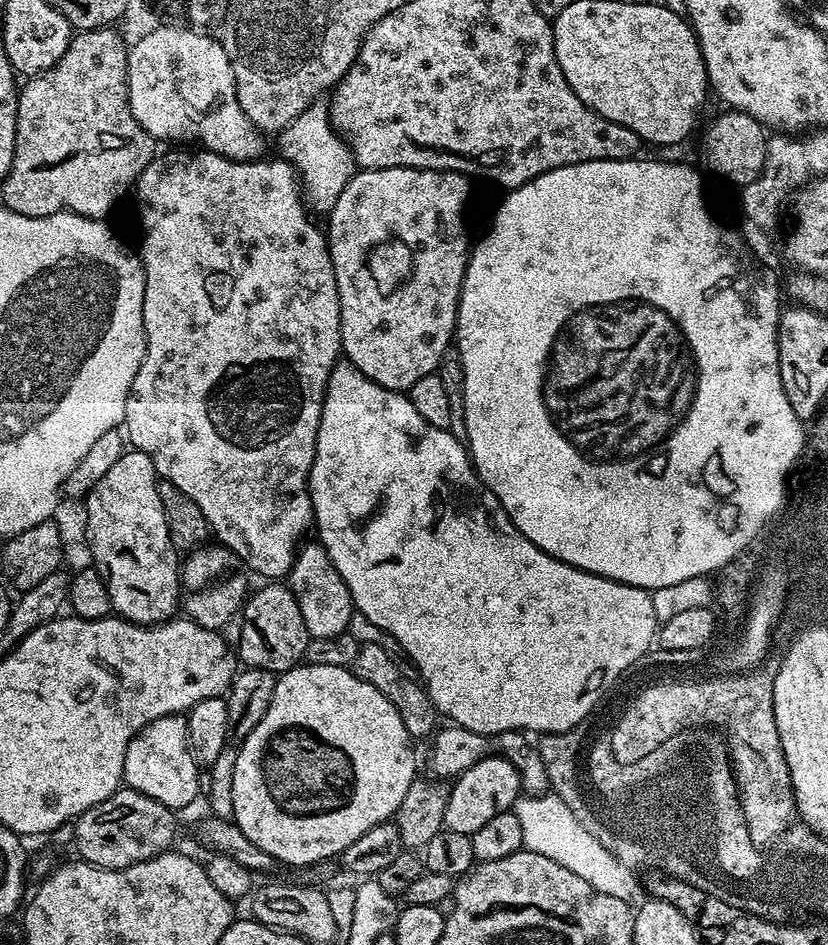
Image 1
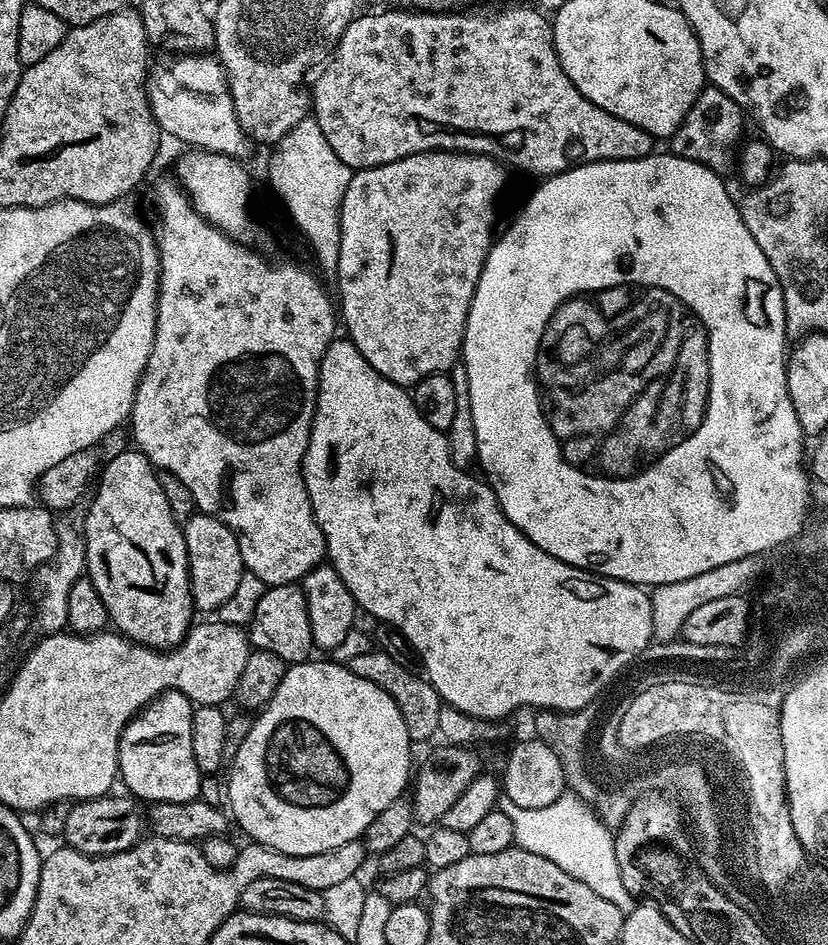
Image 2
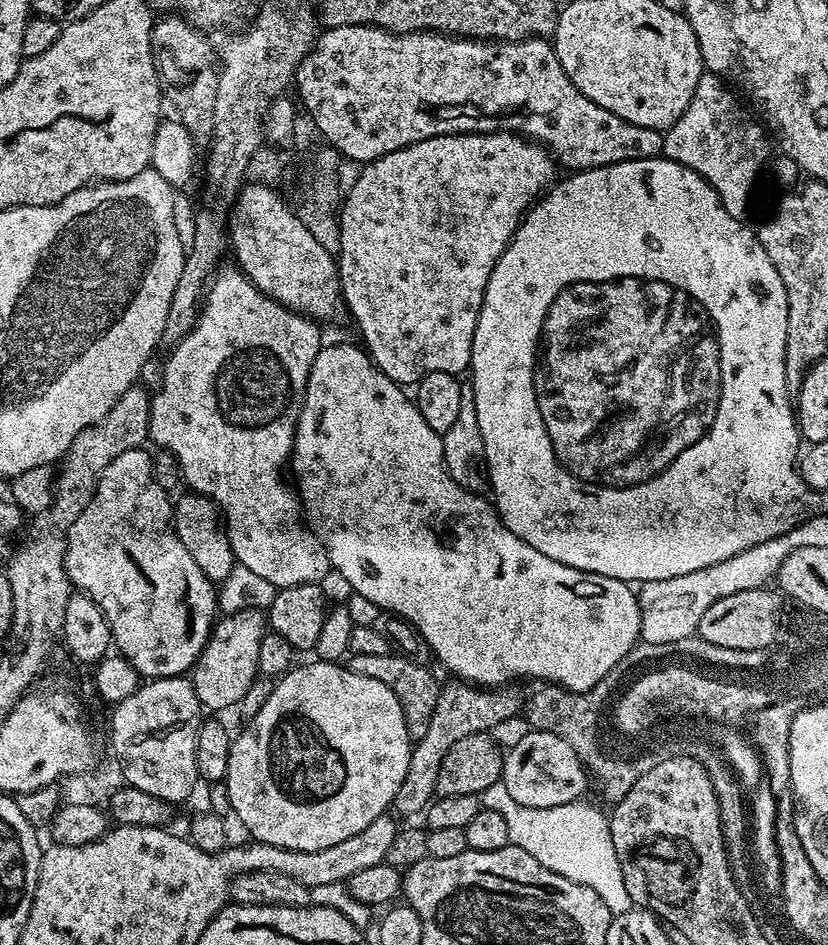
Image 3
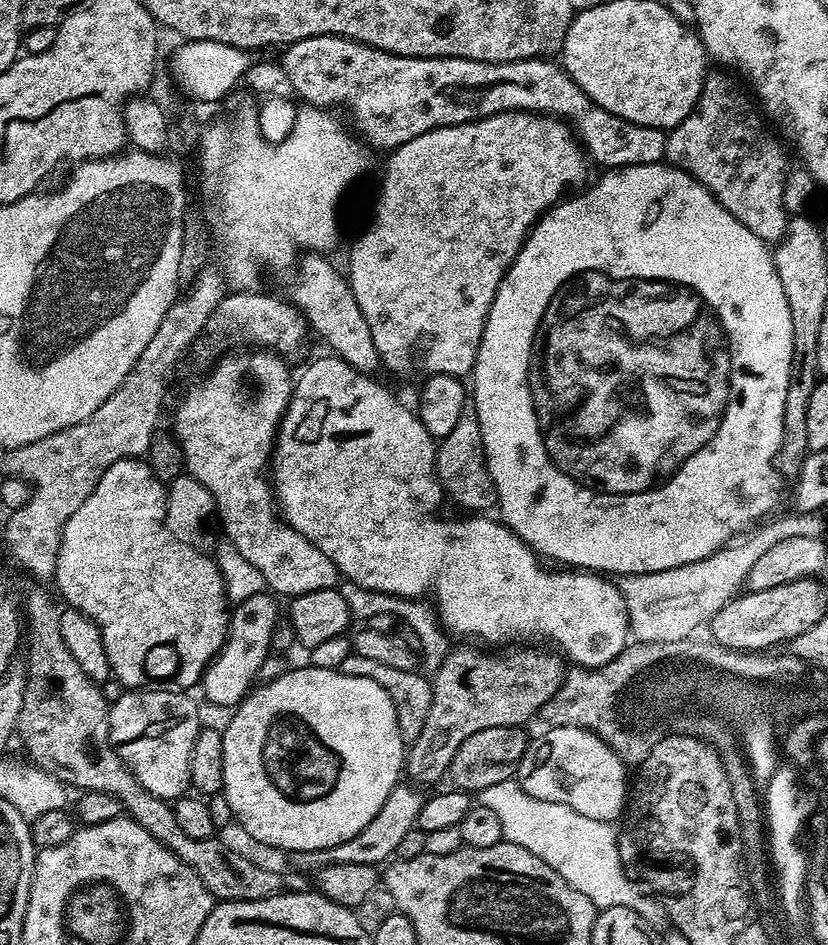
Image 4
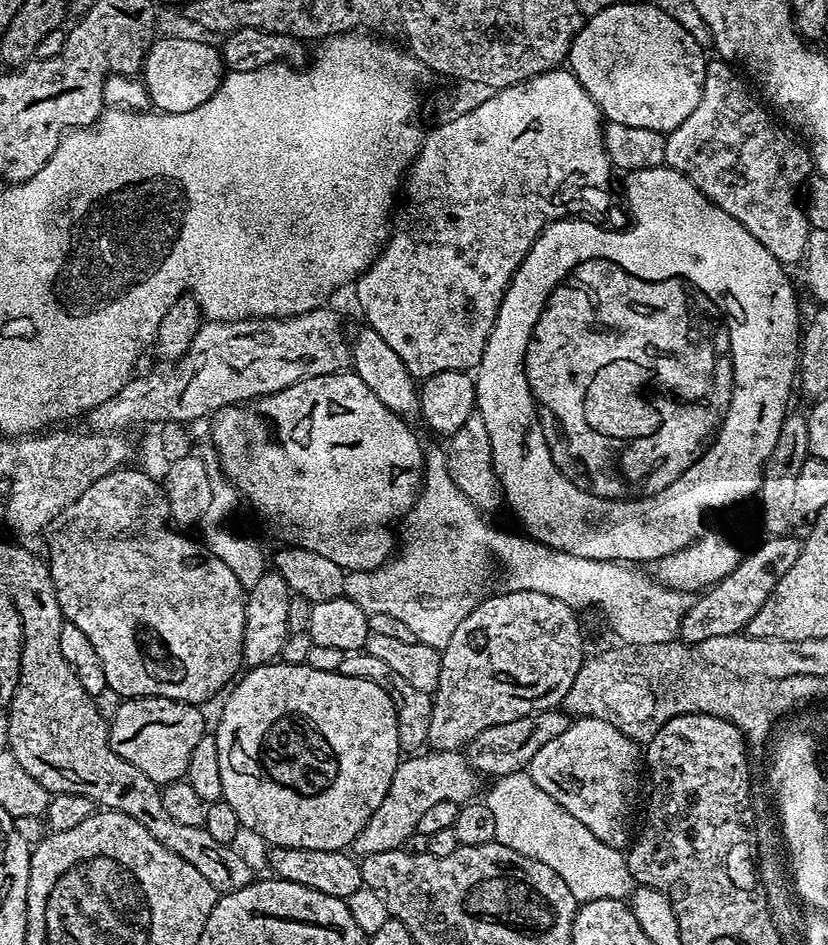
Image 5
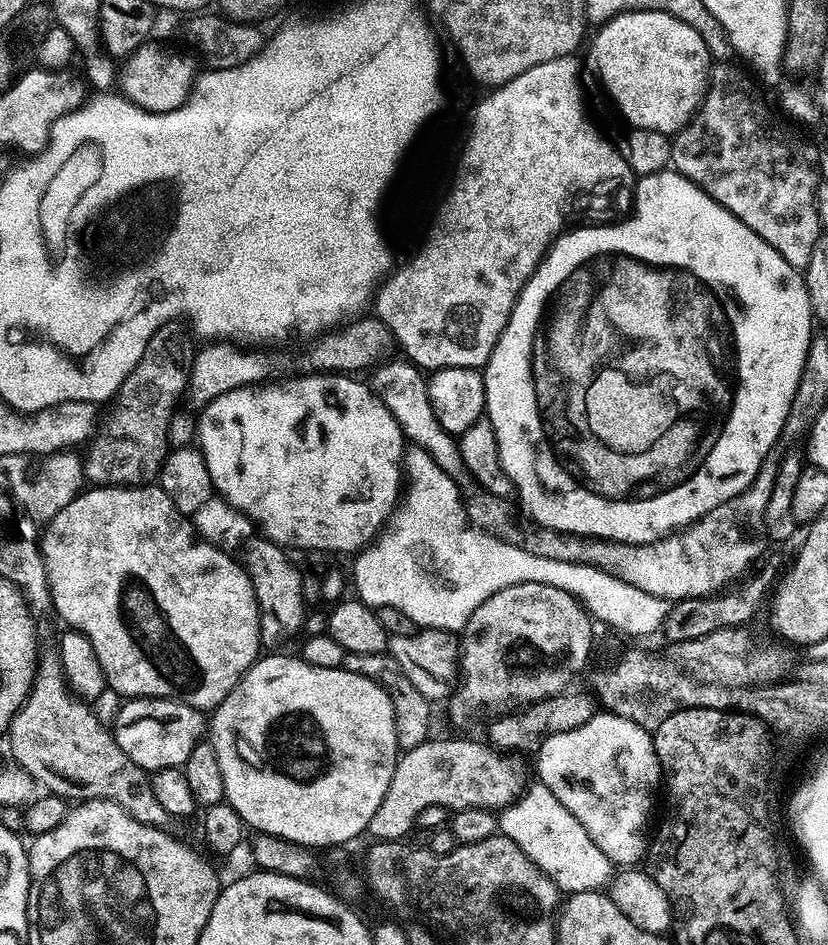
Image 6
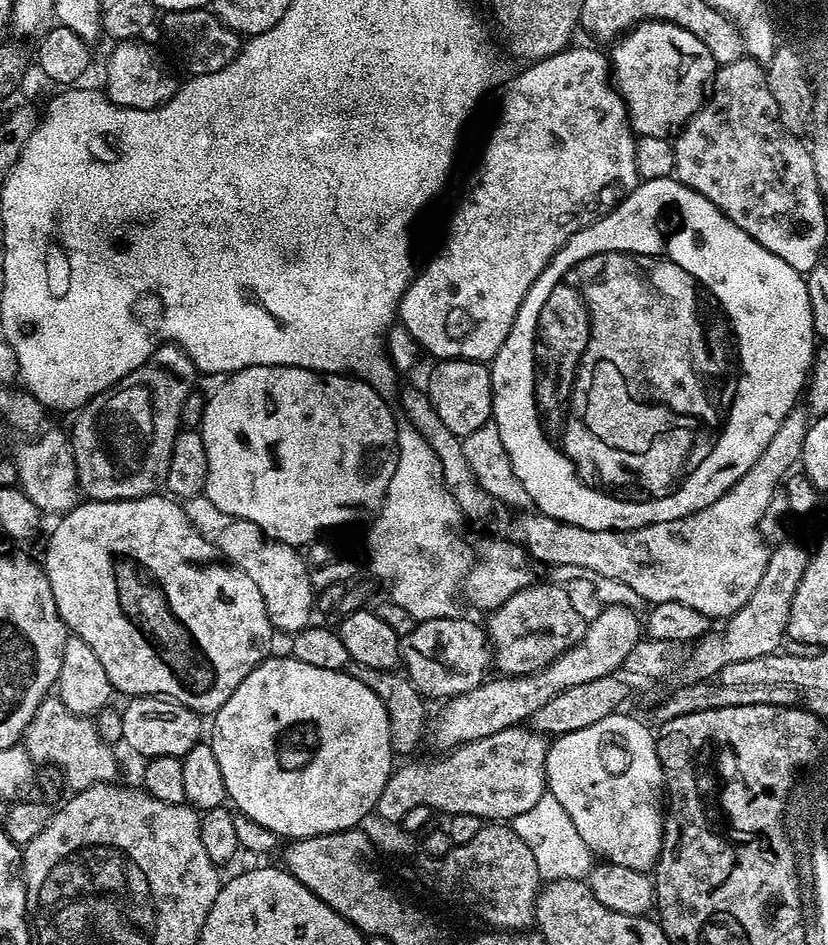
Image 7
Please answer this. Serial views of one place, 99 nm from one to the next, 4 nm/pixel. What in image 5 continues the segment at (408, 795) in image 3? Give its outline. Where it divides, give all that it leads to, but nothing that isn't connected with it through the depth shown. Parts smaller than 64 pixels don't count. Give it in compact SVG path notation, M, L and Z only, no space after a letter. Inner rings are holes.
M505 590L501 596L490 596L481 599L476 608L470 610L470 614L466 614L466 618L462 618L458 630L454 630L450 642L446 642L446 646L441 651L442 674L438 674L438 686L432 698L430 734L427 743L427 747L431 751L458 752L478 734L482 734L482 730L486 730L490 726L502 726L506 722L514 722L514 718L526 718L530 714L541 712L547 708L560 708L570 686L574 683L574 678L578 675L579 668L583 665L586 651L584 651L584 636L580 633L580 620L576 617L579 616L577 609L571 608L570 605L558 598L550 598L550 594L538 594L534 590L522 590L521 592Z

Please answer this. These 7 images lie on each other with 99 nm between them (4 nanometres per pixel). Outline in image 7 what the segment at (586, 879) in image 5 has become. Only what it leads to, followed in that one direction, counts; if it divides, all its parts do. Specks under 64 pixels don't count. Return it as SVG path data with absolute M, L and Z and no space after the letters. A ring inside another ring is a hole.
M550 794L538 798L535 806L530 806L526 814L518 814L511 820L510 826L530 846L530 854L534 854L534 862L538 862L538 870L545 881L549 880L584 880L594 865L594 854L582 842L582 834L570 822L570 814L562 807L562 802Z

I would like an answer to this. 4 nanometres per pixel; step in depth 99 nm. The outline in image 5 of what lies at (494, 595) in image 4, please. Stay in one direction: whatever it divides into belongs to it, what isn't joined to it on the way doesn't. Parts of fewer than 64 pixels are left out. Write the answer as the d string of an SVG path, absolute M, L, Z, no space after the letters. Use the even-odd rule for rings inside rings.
M355 371L322 374L314 378L306 378L302 382L294 382L294 386L286 386L269 396L222 408L215 413L212 422L212 444L220 455L219 471L235 483L236 489L247 503L249 500L288 539L289 545L307 547L314 554L322 554L322 558L330 558L330 562L338 562L340 568L351 572L368 572L393 555L394 529L398 522L403 521L408 515L417 494L420 493L424 483L426 461L424 461L424 452L420 449L420 440L408 425L411 423L405 417L394 414L394 410L382 406L382 402L374 395L374 390L370 390L370 386L366 386L366 382L362 382L362 378L357 376Z

